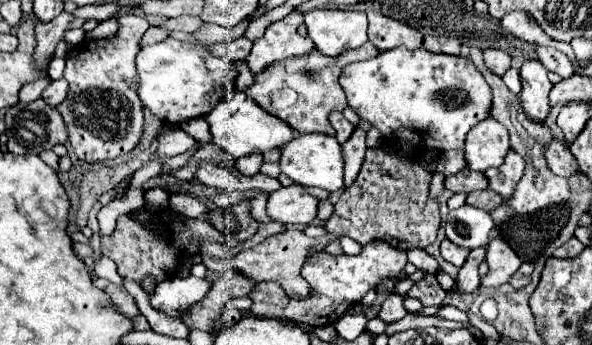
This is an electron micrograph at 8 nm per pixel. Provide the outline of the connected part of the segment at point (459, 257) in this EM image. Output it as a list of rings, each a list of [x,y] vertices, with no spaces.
[[[443,240],[443,242],[441,242],[441,256],[443,256],[447,262],[455,264],[457,268],[461,268],[461,266],[465,264],[469,252],[465,252],[465,248],[457,248],[457,246],[455,246],[453,242],[449,242],[449,240]]]

